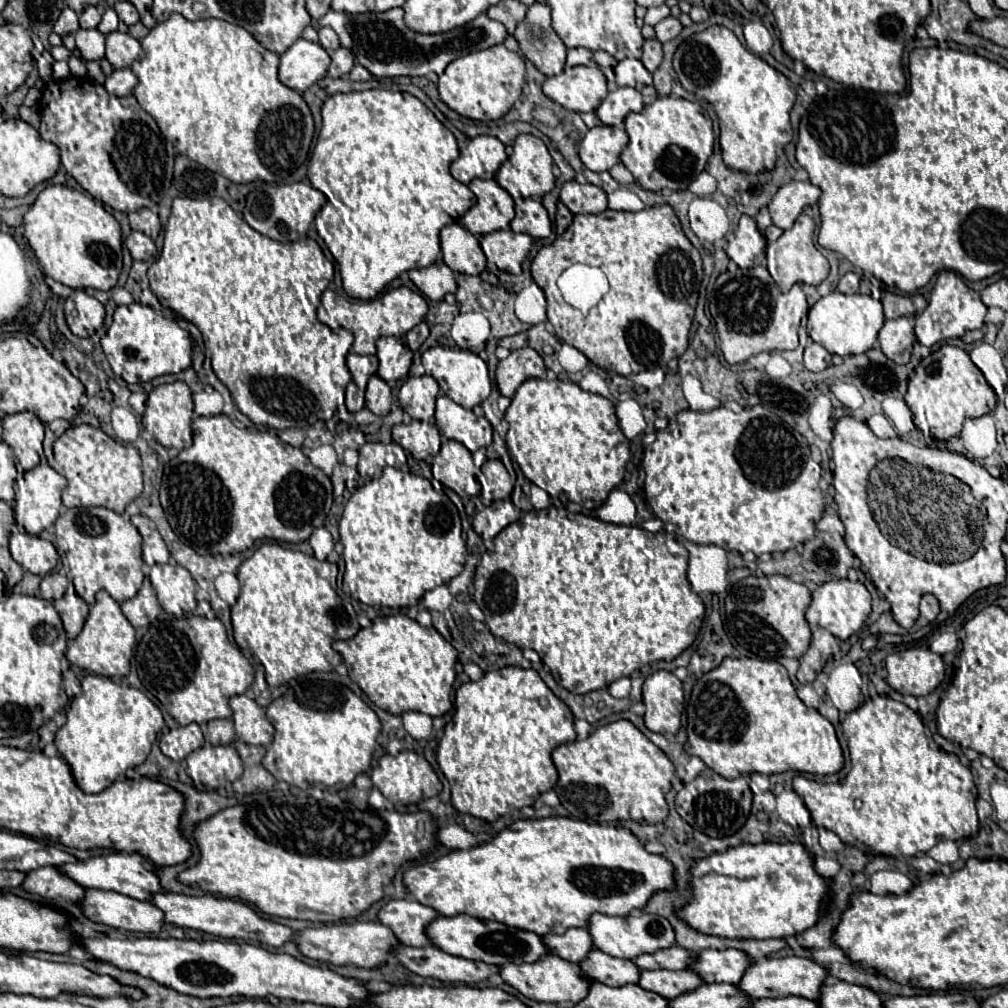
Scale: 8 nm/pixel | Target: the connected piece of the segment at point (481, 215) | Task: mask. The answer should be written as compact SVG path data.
M475 178L469 184L469 190L475 194L477 202L463 214L463 228L467 228L475 236L495 230L507 230L515 214L513 198L509 196L509 192L505 192L493 178Z

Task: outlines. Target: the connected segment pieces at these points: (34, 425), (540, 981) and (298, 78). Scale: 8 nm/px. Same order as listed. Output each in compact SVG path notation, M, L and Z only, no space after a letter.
M17 412L3 418L3 442L13 448L23 470L31 470L39 464L44 434L45 425L33 412Z
M547 954L545 958L541 958L535 964L501 966L501 978L531 1000L555 1002L555 1004L567 1004L567 1006L581 1002L581 998L585 998L585 994L589 994L589 982L591 982L589 978L585 978L581 974L579 964L565 962L563 958L557 958L557 954Z
M299 38L285 54L281 54L279 80L297 92L305 92L327 74L329 62L331 58L321 44Z

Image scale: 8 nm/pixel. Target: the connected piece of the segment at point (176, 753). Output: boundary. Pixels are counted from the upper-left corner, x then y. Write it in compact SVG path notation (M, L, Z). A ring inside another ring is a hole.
M197 724L179 726L175 730L169 730L159 742L163 754L175 762L181 762L187 754L197 750L201 744L203 744L203 734Z

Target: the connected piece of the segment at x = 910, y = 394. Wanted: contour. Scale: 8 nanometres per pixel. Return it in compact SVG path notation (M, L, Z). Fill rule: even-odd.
M943 346L919 362L913 378L909 380L905 402L911 408L913 422L922 431L926 443L934 446L936 442L933 438L947 440L959 436L965 418L979 418L993 412L997 396L965 350L957 346Z

